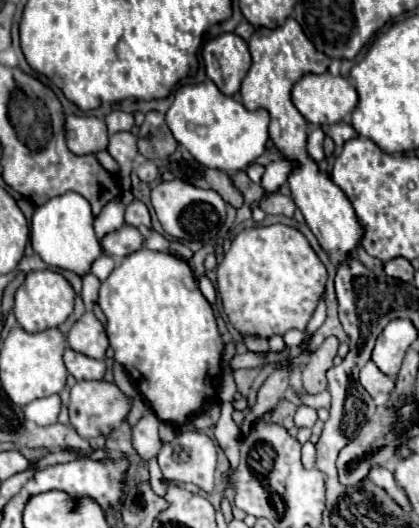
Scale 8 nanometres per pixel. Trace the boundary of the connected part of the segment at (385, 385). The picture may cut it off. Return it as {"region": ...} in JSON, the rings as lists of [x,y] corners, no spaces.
{"region":[[[368,361],[360,371],[360,385],[376,397],[380,391],[390,391],[394,387],[394,379],[388,379],[372,361]]]}

